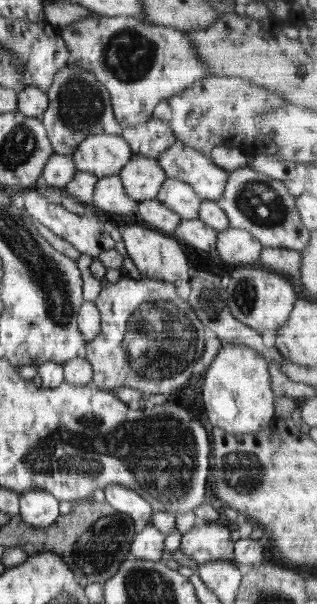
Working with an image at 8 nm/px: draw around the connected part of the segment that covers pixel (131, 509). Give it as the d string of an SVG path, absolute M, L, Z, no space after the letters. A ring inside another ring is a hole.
M110 484L104 488L104 494L105 500L117 512L129 515L134 521L139 518L151 520L152 506L133 489L120 484Z

